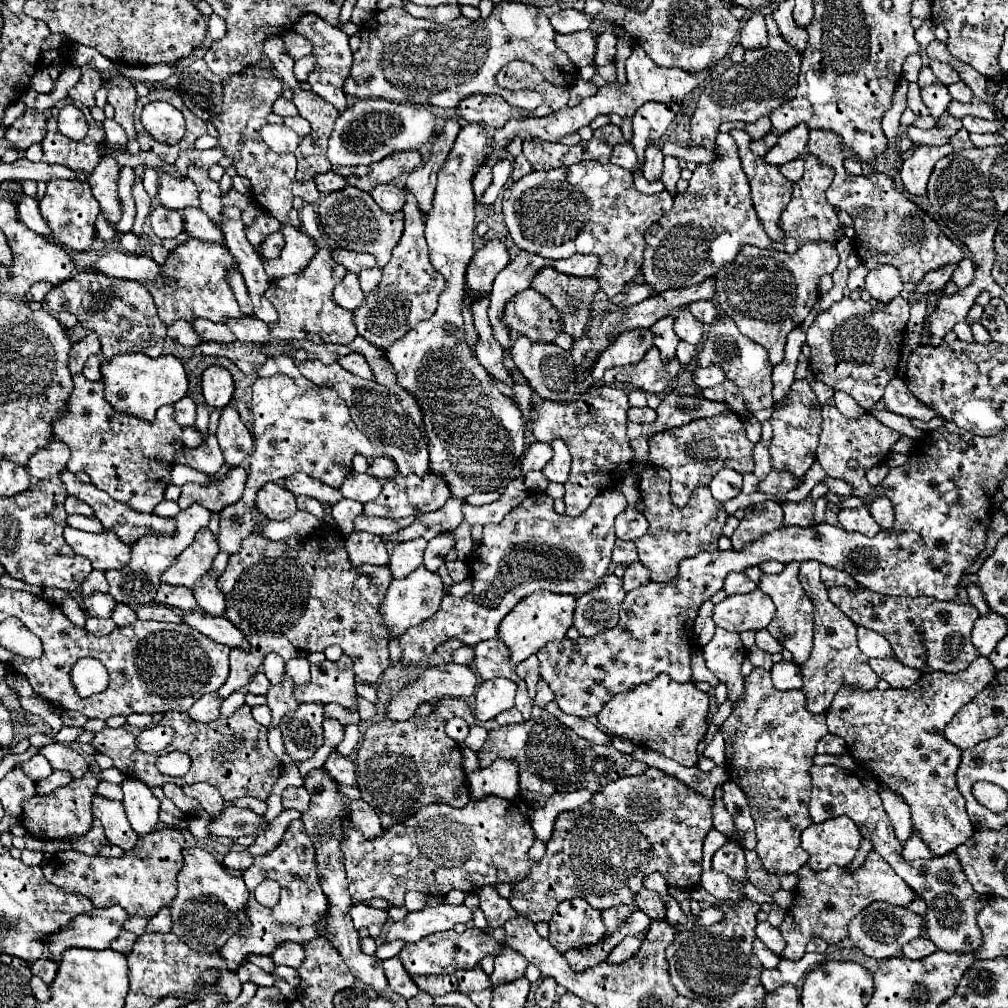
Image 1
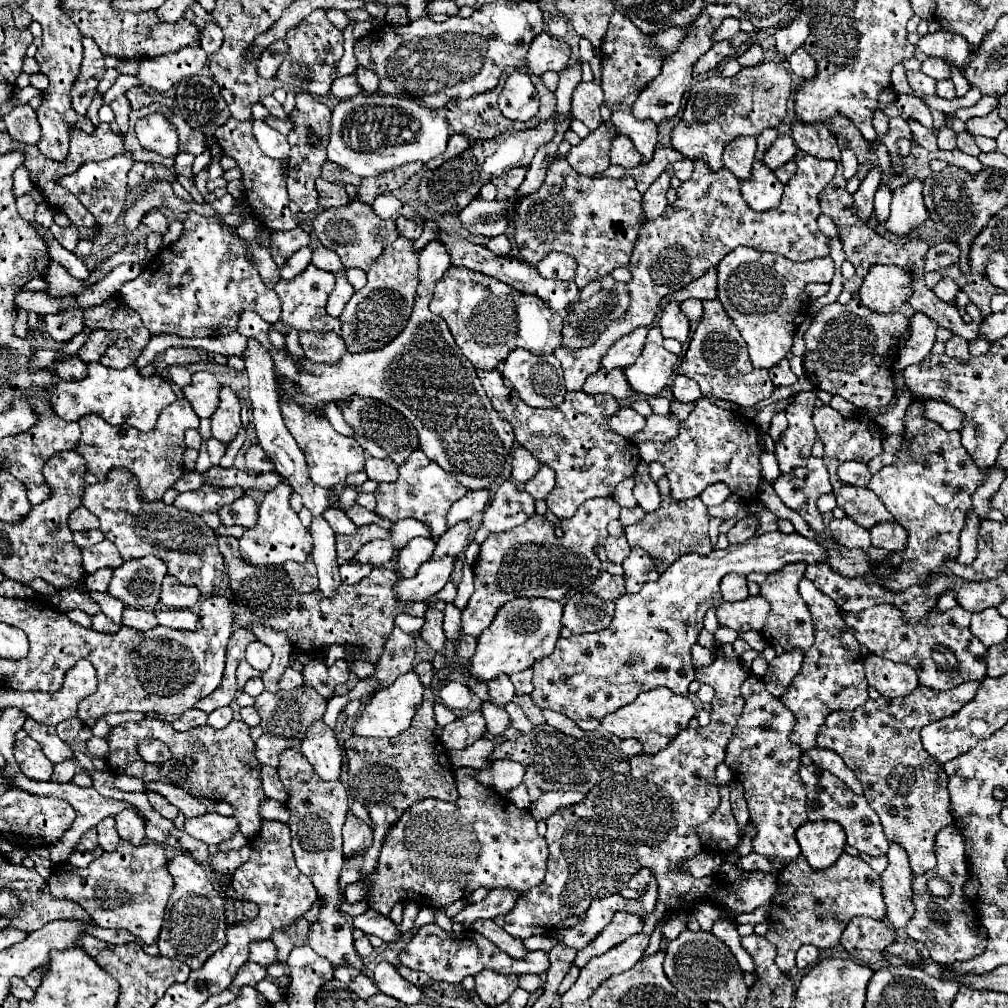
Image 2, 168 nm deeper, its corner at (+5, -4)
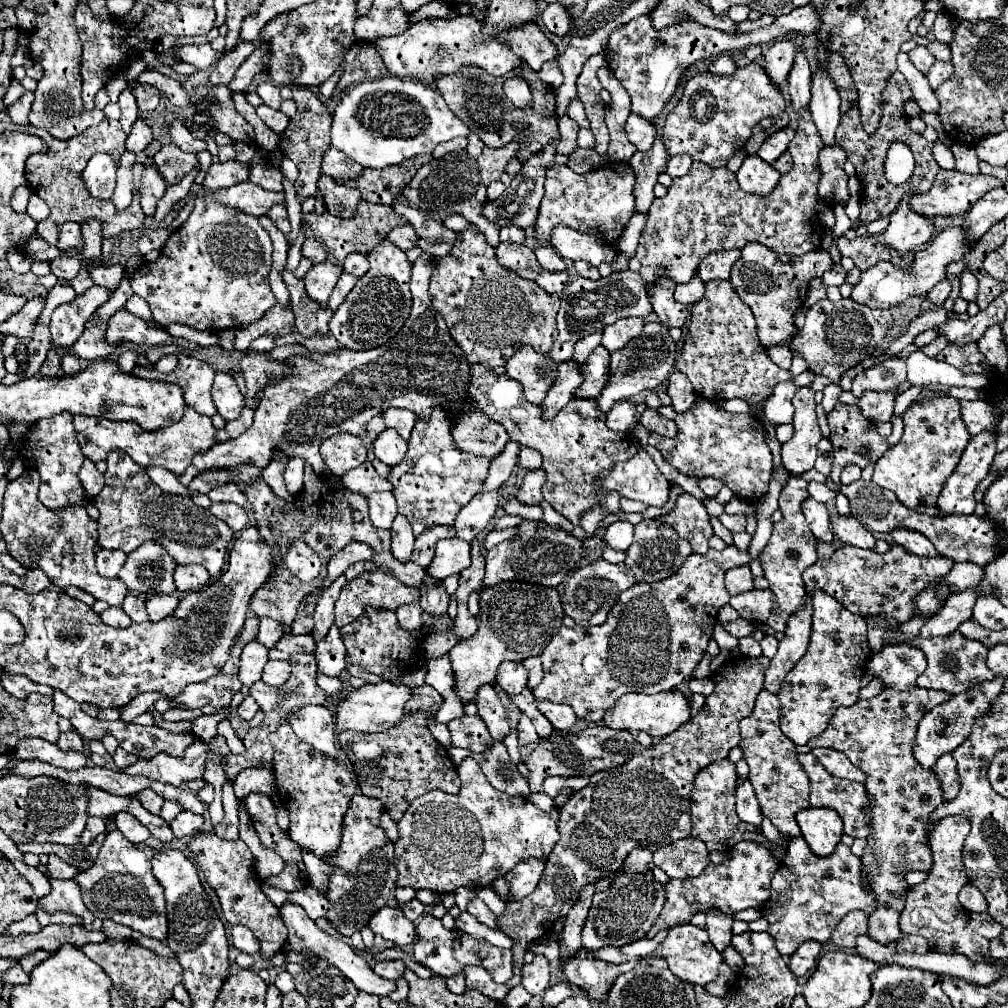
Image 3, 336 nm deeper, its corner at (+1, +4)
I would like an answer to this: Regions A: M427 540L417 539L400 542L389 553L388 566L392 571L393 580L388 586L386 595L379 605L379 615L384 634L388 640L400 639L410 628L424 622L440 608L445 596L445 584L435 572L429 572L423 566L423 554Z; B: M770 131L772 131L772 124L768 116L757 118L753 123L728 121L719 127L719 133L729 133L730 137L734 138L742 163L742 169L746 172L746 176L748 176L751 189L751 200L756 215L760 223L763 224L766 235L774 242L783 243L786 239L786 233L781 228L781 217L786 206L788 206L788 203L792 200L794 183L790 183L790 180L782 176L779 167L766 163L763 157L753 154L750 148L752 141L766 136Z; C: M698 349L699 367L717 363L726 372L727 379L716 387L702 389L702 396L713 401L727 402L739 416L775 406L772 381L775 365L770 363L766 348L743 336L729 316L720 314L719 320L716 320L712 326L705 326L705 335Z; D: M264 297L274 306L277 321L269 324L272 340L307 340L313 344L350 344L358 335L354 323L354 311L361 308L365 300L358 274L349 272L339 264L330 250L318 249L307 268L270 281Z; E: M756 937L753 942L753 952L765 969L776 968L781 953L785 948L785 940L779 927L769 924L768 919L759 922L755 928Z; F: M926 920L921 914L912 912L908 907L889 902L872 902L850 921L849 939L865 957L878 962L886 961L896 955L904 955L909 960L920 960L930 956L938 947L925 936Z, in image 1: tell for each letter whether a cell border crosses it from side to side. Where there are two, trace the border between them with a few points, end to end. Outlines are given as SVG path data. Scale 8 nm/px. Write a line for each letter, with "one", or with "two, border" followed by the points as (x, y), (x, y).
A: two, border (422, 565), (419, 565), (404, 577), (393, 579)
B: two, border (729, 132), (733, 127), (741, 128), (749, 134), (752, 140)
C: two, border (727, 380), (729, 379), (737, 387), (747, 413)
D: two, border (348, 271), (333, 288), (332, 294), (333, 299), (337, 303), (352, 311)
E: two, border (756, 937), (769, 949), (780, 955)
F: two, border (924, 935), (914, 937), (900, 950), (901, 954)

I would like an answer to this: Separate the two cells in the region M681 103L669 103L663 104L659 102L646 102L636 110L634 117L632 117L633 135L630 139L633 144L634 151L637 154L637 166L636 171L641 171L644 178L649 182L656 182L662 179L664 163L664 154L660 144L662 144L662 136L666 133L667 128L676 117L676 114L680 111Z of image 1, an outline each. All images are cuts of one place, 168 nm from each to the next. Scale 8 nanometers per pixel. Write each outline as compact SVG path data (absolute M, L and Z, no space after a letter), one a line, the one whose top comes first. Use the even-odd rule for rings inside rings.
M646 102L632 117L633 135L630 139L637 154L636 171L641 171L647 146L662 144L662 136L680 111L681 103Z
M660 145L647 146L644 157L644 163L642 165L641 174L649 182L656 182L662 179L664 163L664 154Z

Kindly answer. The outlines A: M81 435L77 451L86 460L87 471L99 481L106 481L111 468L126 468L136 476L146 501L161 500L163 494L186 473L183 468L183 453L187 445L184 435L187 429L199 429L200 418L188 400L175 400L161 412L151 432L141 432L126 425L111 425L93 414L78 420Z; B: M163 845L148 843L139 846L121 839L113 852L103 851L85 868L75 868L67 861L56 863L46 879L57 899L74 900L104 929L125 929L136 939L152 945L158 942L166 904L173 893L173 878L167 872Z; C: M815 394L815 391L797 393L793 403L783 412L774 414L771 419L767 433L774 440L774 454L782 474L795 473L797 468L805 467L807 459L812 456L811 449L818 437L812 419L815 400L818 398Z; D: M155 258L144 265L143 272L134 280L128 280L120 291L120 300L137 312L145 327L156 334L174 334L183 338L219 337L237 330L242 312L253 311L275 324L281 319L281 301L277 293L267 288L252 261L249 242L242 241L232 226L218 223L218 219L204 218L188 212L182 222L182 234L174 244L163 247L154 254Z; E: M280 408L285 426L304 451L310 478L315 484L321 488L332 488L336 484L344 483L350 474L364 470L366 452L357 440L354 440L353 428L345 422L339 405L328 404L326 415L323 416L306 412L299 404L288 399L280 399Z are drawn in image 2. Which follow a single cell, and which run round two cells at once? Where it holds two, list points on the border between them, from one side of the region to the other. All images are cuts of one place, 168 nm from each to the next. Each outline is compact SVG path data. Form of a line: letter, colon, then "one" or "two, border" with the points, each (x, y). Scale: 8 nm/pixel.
A: one
B: one
C: two, border (784, 411), (787, 426), (775, 443)
D: one
E: two, border (326, 415), (328, 422), (337, 431), (353, 437)

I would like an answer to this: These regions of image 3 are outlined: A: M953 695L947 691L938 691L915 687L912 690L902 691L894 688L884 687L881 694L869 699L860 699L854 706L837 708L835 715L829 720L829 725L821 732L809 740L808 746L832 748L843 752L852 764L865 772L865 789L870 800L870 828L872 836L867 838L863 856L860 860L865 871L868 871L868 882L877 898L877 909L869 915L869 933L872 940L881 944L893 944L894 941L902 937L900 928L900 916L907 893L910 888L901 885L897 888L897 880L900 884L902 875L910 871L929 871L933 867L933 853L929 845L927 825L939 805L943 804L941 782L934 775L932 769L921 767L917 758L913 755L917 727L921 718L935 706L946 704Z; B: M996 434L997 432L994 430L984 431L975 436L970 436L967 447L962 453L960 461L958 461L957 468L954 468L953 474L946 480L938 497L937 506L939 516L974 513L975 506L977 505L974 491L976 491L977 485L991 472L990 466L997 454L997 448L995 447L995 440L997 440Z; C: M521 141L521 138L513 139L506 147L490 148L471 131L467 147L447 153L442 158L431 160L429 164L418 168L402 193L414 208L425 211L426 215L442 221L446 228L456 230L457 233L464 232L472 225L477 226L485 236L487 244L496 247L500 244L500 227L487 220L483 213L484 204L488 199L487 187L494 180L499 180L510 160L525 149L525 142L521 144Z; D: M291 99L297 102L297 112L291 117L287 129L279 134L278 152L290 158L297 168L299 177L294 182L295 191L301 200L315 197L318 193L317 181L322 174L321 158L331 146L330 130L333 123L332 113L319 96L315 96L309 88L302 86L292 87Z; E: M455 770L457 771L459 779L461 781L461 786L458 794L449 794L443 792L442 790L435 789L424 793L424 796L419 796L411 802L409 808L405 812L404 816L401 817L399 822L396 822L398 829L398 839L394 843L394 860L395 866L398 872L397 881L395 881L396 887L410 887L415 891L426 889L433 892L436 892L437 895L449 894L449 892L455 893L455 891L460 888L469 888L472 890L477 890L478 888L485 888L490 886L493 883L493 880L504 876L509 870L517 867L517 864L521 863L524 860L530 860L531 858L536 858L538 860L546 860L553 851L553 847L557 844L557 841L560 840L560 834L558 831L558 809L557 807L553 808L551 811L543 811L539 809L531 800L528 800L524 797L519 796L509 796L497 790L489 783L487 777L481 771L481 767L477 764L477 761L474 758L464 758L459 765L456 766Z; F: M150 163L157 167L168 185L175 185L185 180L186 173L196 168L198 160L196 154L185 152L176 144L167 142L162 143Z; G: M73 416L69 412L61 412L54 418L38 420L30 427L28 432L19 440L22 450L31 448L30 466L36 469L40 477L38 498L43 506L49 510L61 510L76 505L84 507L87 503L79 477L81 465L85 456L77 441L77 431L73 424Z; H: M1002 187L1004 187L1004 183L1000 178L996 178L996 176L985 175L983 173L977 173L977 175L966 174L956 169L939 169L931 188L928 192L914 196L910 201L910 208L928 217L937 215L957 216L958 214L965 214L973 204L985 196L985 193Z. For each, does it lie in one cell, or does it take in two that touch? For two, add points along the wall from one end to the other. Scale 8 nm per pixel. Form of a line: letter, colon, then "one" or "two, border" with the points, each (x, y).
A: one
B: one
C: two, border (442, 221), (448, 215), (455, 212), (462, 214), (472, 224)
D: one
E: one
F: one
G: one
H: one

